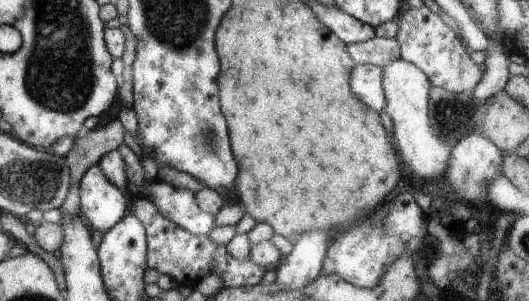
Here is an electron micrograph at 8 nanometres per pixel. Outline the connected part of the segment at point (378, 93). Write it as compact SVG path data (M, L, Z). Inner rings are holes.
M356 65L350 75L350 86L358 96L372 110L382 112L388 100L385 98L385 88L382 82L384 70L378 65Z

